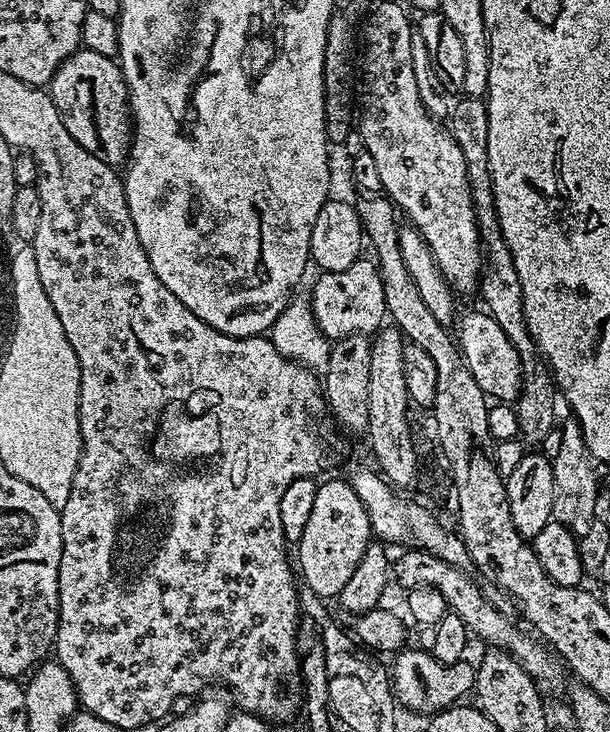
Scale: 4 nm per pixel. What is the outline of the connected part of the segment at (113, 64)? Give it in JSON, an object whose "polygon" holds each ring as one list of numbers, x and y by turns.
{"polygon":[[81,47,52,75,50,95,66,130,70,130,70,138,78,146,103,156,113,166,129,159,134,125,128,106,128,83,115,59]]}

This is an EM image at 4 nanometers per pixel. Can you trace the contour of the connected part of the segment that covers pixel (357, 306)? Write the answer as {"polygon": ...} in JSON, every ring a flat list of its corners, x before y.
{"polygon":[[367,259,356,260,354,266,346,266,346,270,320,272,317,275,316,285,310,293,312,313,318,326,328,335,329,341,372,334,385,323,386,298,382,290,382,278,375,263]]}

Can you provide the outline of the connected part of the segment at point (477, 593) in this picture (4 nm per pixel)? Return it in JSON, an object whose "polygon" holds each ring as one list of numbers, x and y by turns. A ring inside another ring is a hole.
{"polygon":[[404,550,400,552,400,561,395,561,394,576,400,579,400,584,404,590,411,590,421,586,436,588,442,598,446,598,449,609,455,615,460,616,468,626,469,633,473,637,481,636,492,648,502,648,512,655,530,674,530,678,544,694,560,694,564,688,565,673,552,665,553,657,542,647,541,641,535,635,527,636,516,624,511,624,490,601,484,597,484,592,471,580,467,571,460,571,438,557,432,556,425,551],[548,656,549,657,548,657],[552,659,552,660,551,660],[564,675,564,676,563,676]]}

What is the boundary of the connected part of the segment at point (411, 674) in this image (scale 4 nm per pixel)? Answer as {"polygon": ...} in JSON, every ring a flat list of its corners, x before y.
{"polygon":[[411,646,395,653,393,664,390,664,390,679,392,691,399,703,416,712,435,714,443,712,461,703,464,695,471,693,476,687,476,664,467,659,459,660,456,664,439,664,433,658,431,651,419,652]]}

